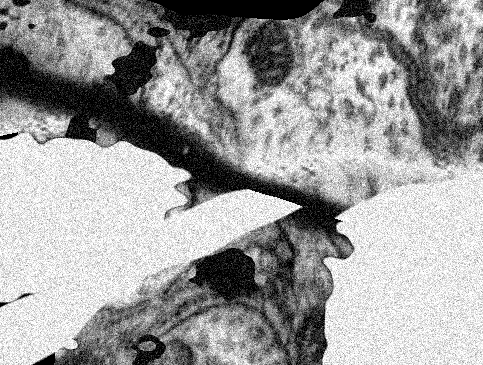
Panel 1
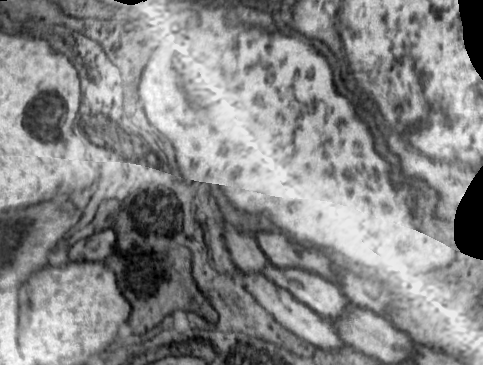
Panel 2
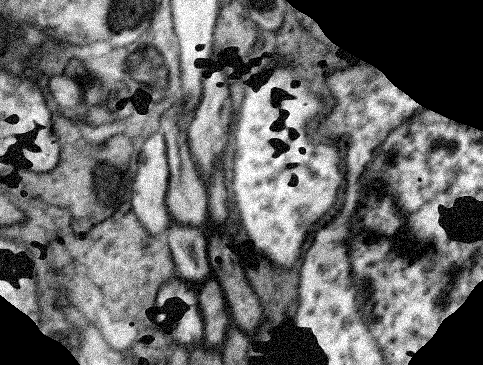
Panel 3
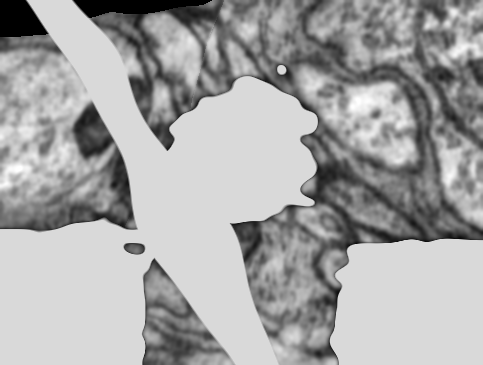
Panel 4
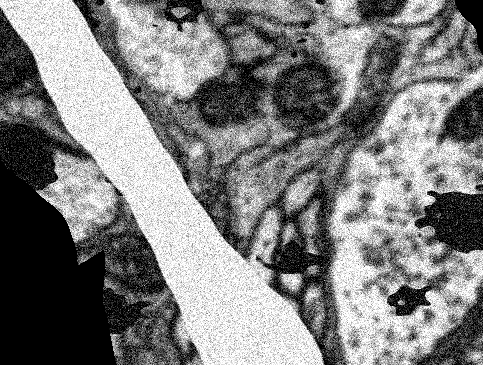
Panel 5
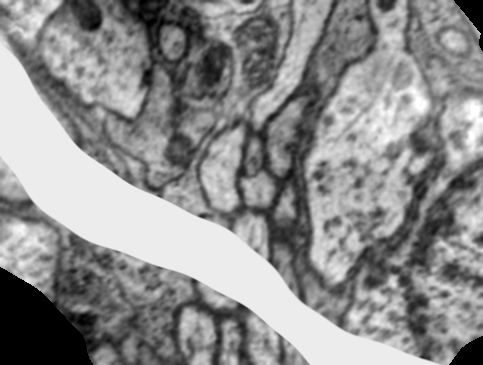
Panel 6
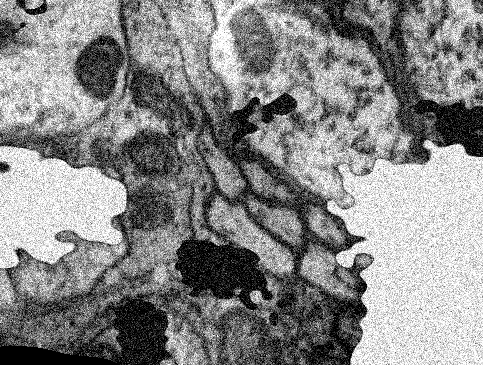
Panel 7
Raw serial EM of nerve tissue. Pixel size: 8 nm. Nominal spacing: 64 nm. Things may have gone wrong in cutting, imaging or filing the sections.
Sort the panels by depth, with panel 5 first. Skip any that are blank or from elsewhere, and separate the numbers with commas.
5, 2, 1, 7, 6, 3, 4

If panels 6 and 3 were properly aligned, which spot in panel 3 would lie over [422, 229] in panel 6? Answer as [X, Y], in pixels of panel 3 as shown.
[361, 202]

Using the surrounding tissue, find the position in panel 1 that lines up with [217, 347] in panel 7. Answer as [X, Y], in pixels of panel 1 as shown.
[300, 364]

